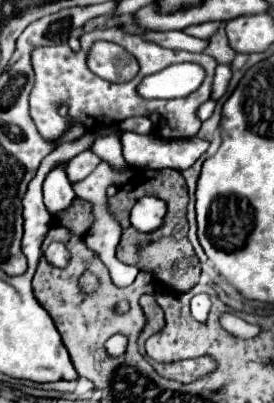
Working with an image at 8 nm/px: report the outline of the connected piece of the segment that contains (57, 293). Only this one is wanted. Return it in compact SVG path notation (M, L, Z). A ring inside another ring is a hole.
M52 226L48 230L48 234L44 236L42 248L48 246L52 240L62 242L70 250L70 254L72 254L70 266L64 268L64 270L54 268L42 256L40 262L38 262L36 274L34 274L32 288L34 288L36 300L42 304L42 308L54 320L54 324L56 324L60 336L62 336L62 342L68 348L68 354L72 358L74 368L146 368L146 360L144 360L144 356L140 356L138 346L136 346L138 334L144 328L144 316L142 316L142 308L140 308L138 300L140 300L142 294L154 294L156 280L148 272L140 272L138 278L134 280L134 284L130 284L126 288L118 288L118 286L112 284L108 268L82 244L82 238L76 238L74 234L66 232L66 228L62 228L62 226ZM84 270L94 272L100 278L100 282L102 282L102 286L98 288L98 292L94 292L90 296L86 296L86 294L82 294L78 290L78 276ZM120 300L128 300L130 302L130 312L126 312L124 316L116 316L112 312L114 304L120 302ZM122 332L128 338L128 346L126 346L126 352L124 352L124 360L122 360L122 356L114 360L112 356L106 354L104 342L110 336L122 334ZM114 362L116 362L116 366L114 366Z

